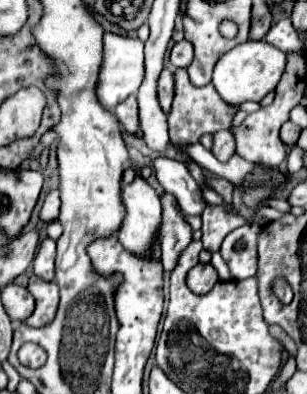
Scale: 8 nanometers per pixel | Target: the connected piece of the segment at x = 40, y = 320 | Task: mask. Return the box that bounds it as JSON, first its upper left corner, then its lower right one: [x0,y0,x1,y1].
[25,274,59,328]

